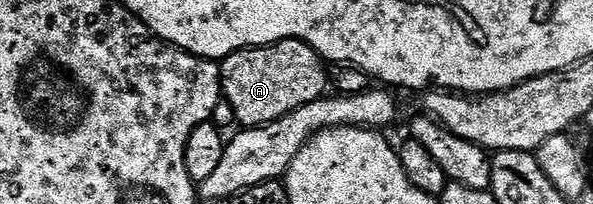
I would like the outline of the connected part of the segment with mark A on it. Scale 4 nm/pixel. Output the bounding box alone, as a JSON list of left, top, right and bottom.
[221,38,328,128]

